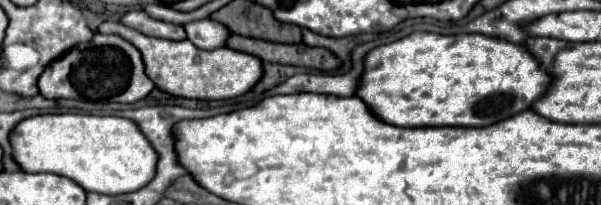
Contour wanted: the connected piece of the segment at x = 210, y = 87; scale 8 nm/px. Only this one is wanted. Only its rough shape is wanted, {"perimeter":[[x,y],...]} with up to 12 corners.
{"perimeter":[[105,21],[133,43],[147,77],[185,99],[235,99],[263,75],[253,55],[189,39],[145,37]]}

